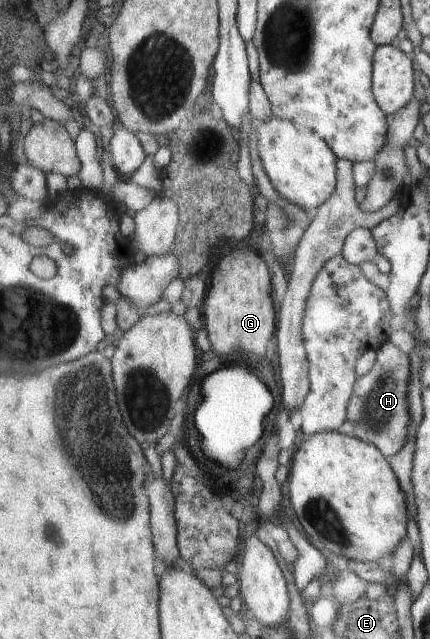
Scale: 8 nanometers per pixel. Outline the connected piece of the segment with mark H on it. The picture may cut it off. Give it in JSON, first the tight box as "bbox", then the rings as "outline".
{"bbox":[349,341,412,459],"outline":[[[391,341],[378,348],[376,367],[359,378],[350,402],[349,420],[358,438],[378,446],[389,459],[406,448],[410,440],[412,412],[410,411],[410,383],[412,383],[412,354],[402,351]]]}

